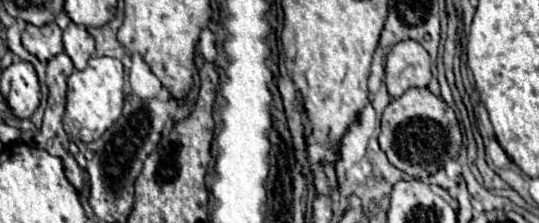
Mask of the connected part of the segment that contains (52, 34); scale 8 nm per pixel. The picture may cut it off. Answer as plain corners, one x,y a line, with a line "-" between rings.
52,22
46,26
34,26
34,24
26,24
24,32
22,32
22,46
38,56
40,62
48,62
50,58
58,56
64,46
62,46
62,30

